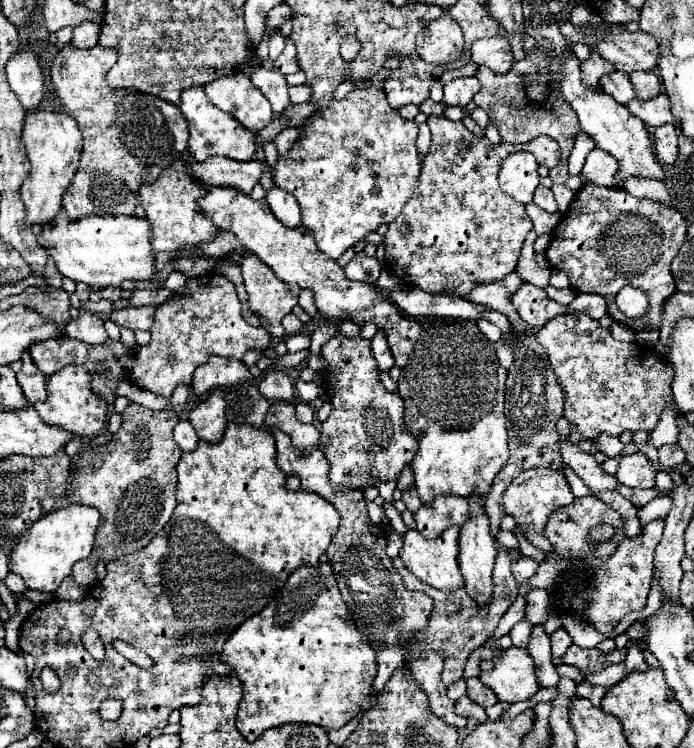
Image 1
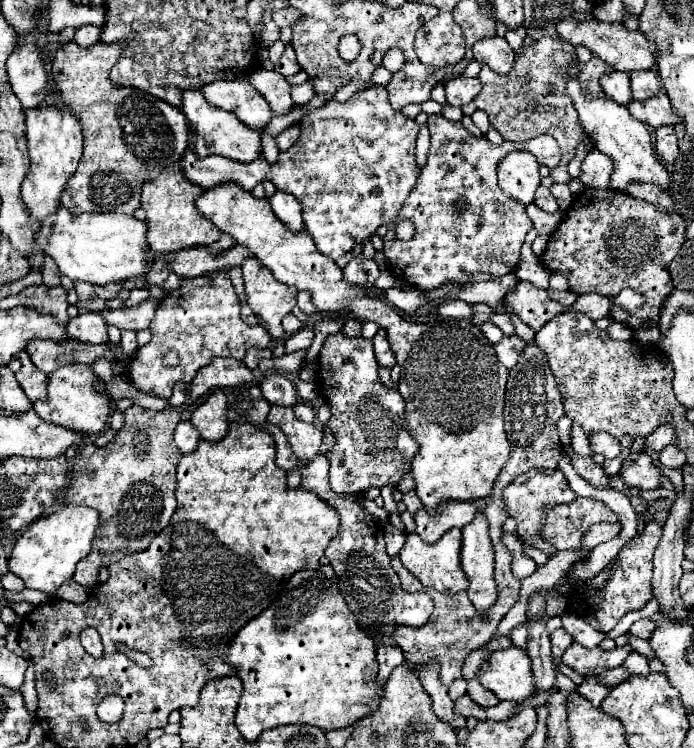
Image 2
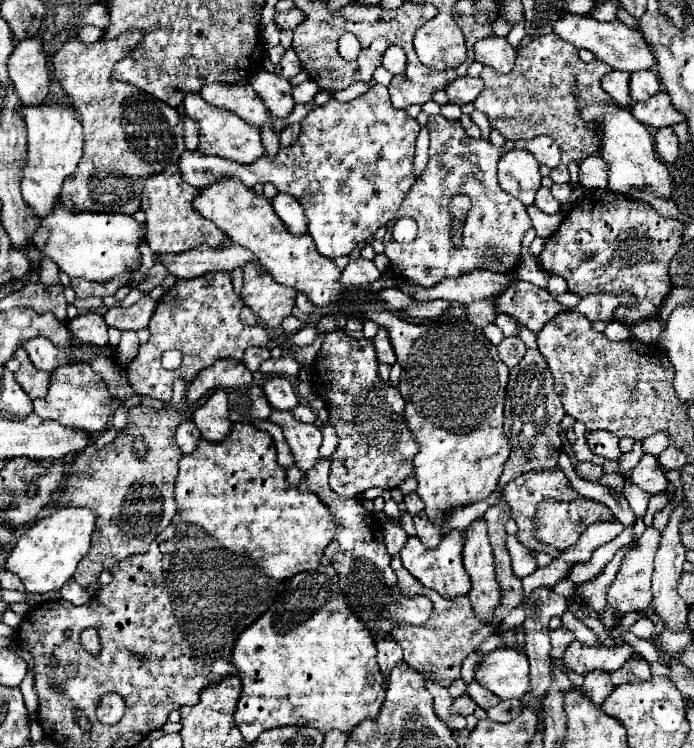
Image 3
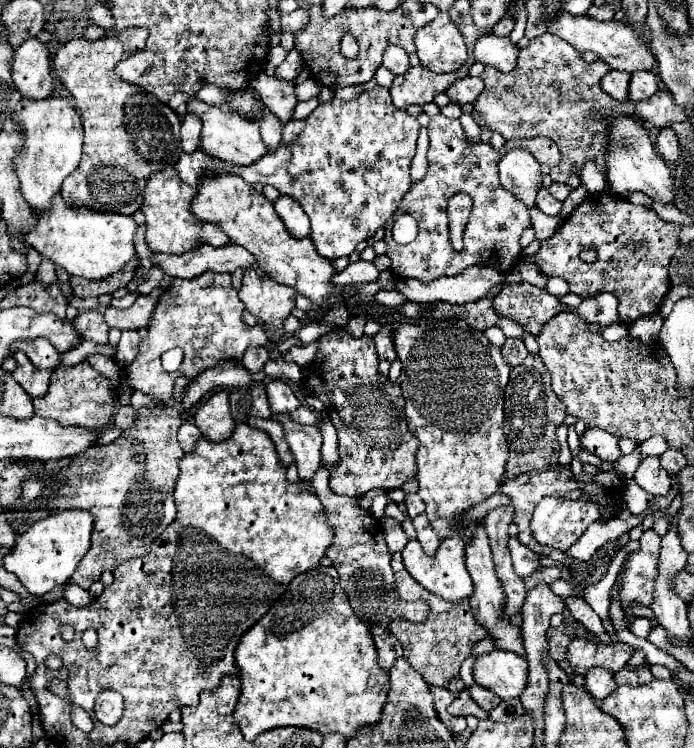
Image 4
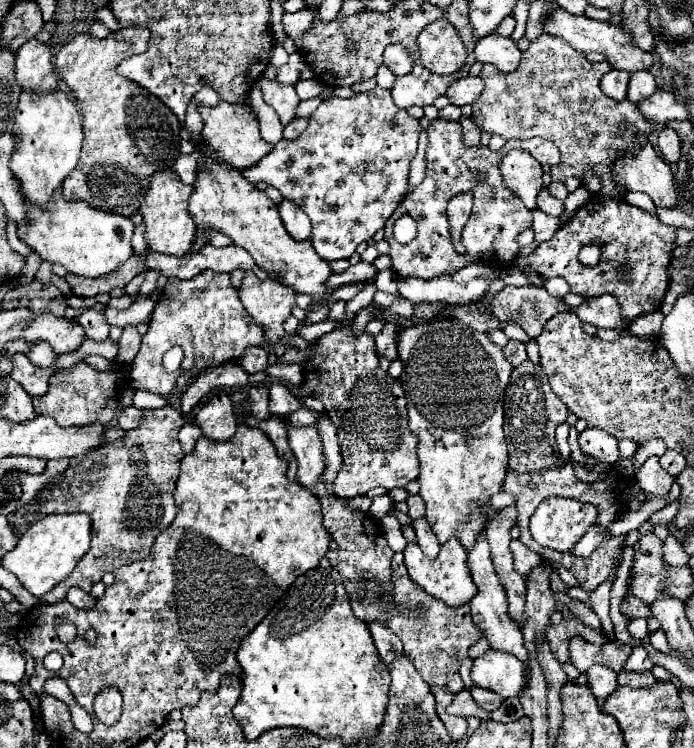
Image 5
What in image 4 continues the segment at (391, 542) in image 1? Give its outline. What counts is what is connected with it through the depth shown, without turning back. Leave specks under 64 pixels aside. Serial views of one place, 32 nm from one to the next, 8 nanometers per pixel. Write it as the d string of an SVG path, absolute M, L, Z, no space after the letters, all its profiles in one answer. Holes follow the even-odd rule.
M382 518L382 528L384 528L384 534L386 534L386 546L392 554L400 552L408 544L408 536L396 520Z

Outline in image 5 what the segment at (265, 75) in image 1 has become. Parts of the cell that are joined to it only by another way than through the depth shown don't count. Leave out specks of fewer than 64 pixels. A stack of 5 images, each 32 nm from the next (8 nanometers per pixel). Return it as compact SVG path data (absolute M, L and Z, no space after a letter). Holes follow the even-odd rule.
M258 78L254 82L256 88L260 88L262 96L264 96L264 102L268 106L272 106L280 118L282 124L288 124L292 118L294 118L294 112L296 112L296 106L300 102L300 98L296 96L296 90L294 86L290 84L280 84L276 80L268 80L268 78Z

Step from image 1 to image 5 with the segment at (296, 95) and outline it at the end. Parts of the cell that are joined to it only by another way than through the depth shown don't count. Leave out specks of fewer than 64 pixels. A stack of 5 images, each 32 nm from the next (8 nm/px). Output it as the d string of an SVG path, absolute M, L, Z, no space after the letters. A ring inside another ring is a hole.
M312 78L312 80L300 80L300 82L296 84L296 92L298 92L298 98L300 98L300 100L316 98L316 96L320 96L320 92L322 92L322 82L318 82L316 78Z

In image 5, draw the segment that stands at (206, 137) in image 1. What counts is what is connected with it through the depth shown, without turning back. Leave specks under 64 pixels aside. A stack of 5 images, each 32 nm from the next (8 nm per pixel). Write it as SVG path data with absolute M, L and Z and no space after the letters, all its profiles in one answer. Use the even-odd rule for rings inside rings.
M220 102L218 106L198 106L198 112L204 120L202 130L202 144L212 150L220 160L228 162L234 168L248 168L256 164L264 154L272 150L270 144L266 144L258 132L258 120L252 116L252 112L244 112L244 108Z

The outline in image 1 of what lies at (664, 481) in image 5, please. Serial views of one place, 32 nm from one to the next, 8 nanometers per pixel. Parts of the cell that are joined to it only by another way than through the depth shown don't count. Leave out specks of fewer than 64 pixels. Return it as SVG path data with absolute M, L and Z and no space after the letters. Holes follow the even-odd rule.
M637 452L630 456L618 456L616 480L630 488L654 488L656 468L648 462L644 454Z

